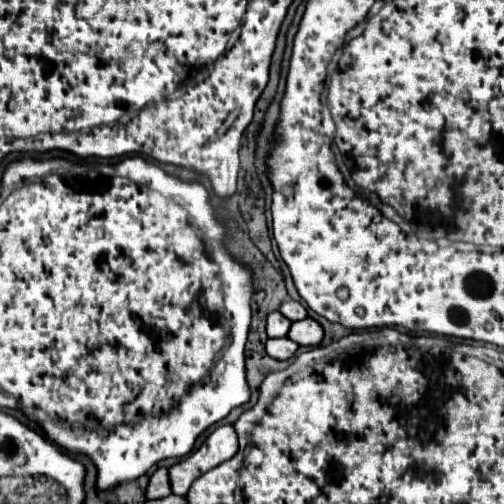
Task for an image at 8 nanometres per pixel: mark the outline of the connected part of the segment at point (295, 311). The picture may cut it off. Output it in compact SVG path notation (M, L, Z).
M285 300L285 302L281 304L279 312L281 312L283 316L287 316L291 322L307 318L307 310L305 310L305 308L303 308L299 302L295 302L295 300Z

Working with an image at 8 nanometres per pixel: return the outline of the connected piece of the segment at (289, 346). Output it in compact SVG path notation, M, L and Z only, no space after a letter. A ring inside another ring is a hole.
M275 338L275 340L267 340L267 344L265 344L267 354L271 358L275 358L275 360L287 360L287 358L291 358L297 348L299 346L293 340L289 340L289 338Z

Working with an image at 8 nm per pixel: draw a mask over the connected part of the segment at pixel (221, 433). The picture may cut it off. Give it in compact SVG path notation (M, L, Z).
M231 424L215 428L207 440L199 446L195 454L185 456L181 462L169 468L171 478L171 494L185 496L193 480L197 480L201 474L213 470L215 466L223 464L231 456L237 454L237 434Z

